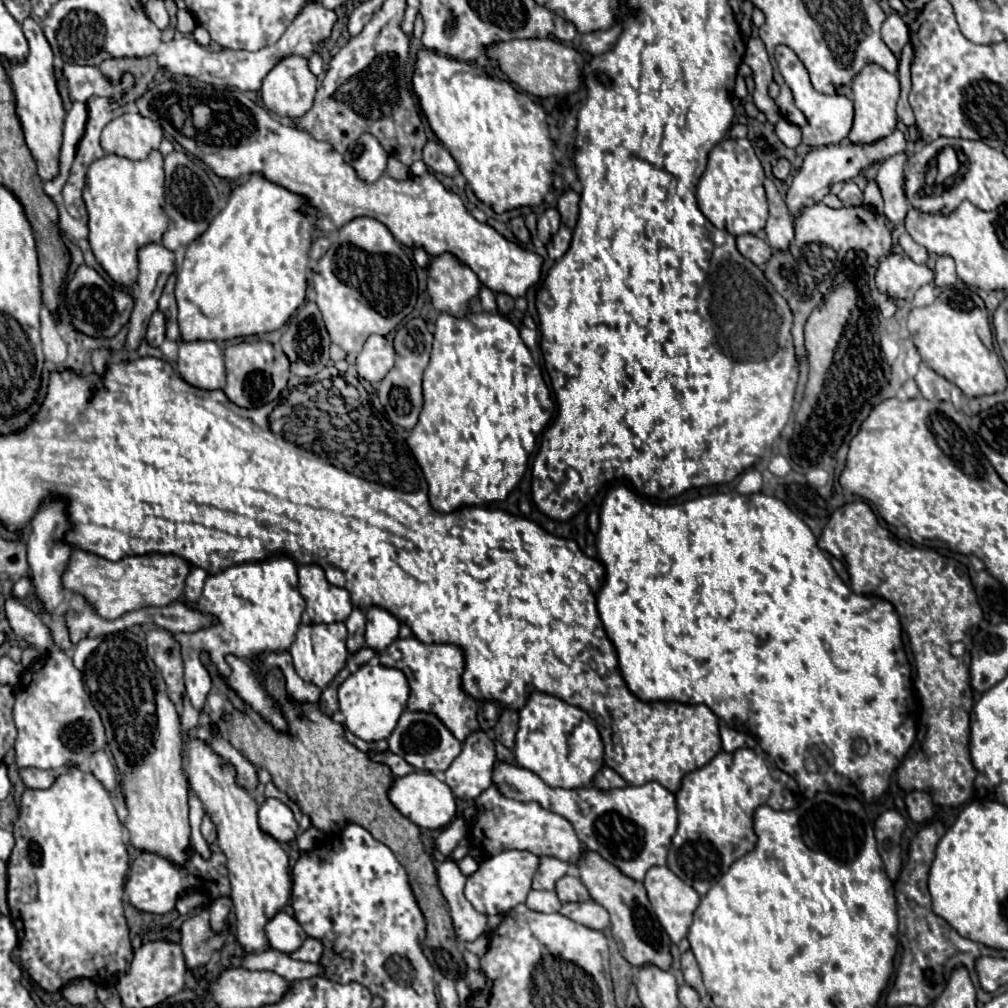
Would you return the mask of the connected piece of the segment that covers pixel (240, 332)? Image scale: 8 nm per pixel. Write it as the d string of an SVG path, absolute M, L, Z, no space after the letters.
M257 172L231 192L227 206L213 218L209 228L187 246L179 266L175 296L183 340L229 340L263 334L281 328L289 320L305 300L309 248L315 230L313 216L301 210L303 204L307 204L303 196L265 180L265 176Z

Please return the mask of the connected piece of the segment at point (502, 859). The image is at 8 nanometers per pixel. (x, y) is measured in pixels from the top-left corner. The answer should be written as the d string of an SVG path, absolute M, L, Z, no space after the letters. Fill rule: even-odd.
M507 850L479 864L479 870L467 878L465 898L473 904L473 908L485 916L505 914L517 904L525 902L531 890L531 878L539 866L539 858L525 850Z

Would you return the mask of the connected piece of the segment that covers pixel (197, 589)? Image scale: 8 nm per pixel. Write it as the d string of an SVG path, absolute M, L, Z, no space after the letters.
M189 566L189 574L187 574L187 580L185 580L185 598L189 602L195 602L201 596L205 578L207 578L207 572L203 568Z

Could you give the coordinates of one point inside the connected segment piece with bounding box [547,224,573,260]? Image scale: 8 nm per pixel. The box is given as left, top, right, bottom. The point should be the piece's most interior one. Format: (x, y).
(559, 245)

